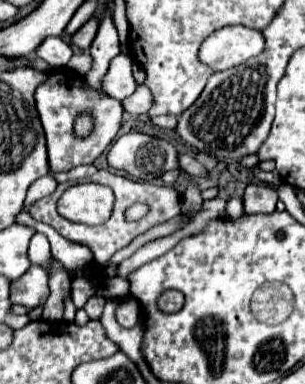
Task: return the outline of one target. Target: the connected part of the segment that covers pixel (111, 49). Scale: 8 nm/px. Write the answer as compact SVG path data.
M103 16L101 26L99 26L99 34L95 36L95 42L91 44L91 56L93 56L93 66L89 68L89 72L85 72L83 80L87 84L87 90L95 90L99 94L105 94L101 82L103 76L107 74L109 68L109 60L113 56L119 54L119 36L117 36L117 28L111 20L111 16Z

